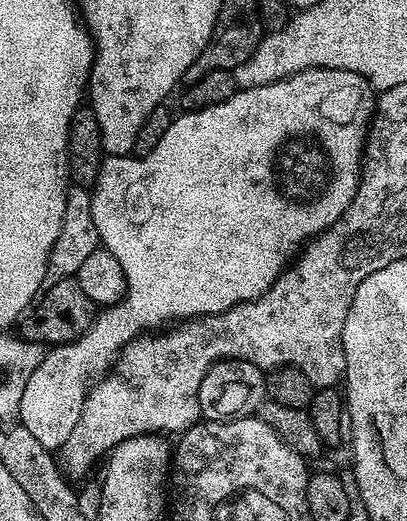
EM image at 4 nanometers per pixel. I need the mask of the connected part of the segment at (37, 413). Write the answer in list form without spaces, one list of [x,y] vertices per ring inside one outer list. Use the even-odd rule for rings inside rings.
[[[314,67],[276,83],[236,90],[235,95],[229,97],[229,101],[209,105],[200,111],[187,111],[182,113],[183,115],[176,114],[171,120],[169,129],[165,129],[165,137],[157,141],[152,151],[140,154],[138,157],[107,155],[100,163],[99,176],[90,188],[91,208],[93,209],[93,225],[97,225],[100,244],[118,261],[123,270],[125,284],[123,298],[112,306],[102,308],[81,338],[75,339],[72,343],[52,346],[44,354],[41,365],[37,365],[29,381],[25,381],[25,391],[21,393],[21,405],[17,416],[18,422],[23,423],[25,429],[29,429],[29,433],[33,433],[33,437],[37,437],[37,441],[41,441],[41,445],[45,445],[48,451],[58,452],[63,446],[65,437],[69,437],[69,433],[73,431],[73,425],[77,423],[77,417],[81,413],[83,402],[93,381],[98,380],[108,369],[114,368],[120,351],[128,347],[131,340],[138,339],[144,329],[159,329],[164,325],[174,324],[176,321],[198,319],[201,315],[216,315],[222,311],[228,311],[230,307],[235,307],[239,303],[260,299],[271,288],[273,281],[277,281],[277,277],[283,274],[292,260],[300,254],[304,244],[325,229],[332,227],[343,216],[345,209],[349,209],[359,188],[359,177],[363,165],[363,145],[367,141],[367,132],[376,102],[376,92],[364,75],[349,73],[341,69]]]

